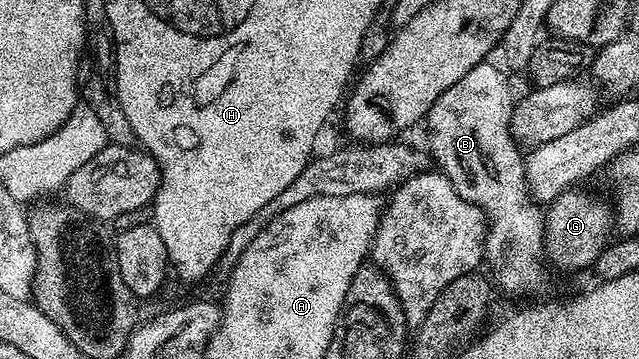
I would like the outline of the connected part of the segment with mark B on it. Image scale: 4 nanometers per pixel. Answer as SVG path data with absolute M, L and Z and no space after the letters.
M486 61L475 65L471 73L459 77L451 89L447 89L431 105L427 116L429 123L428 154L442 175L446 175L455 185L455 193L485 214L485 254L487 263L494 267L492 278L505 291L513 295L535 294L545 287L545 216L529 193L529 182L525 179L523 151L510 135L515 94L509 88L505 75L493 64Z

